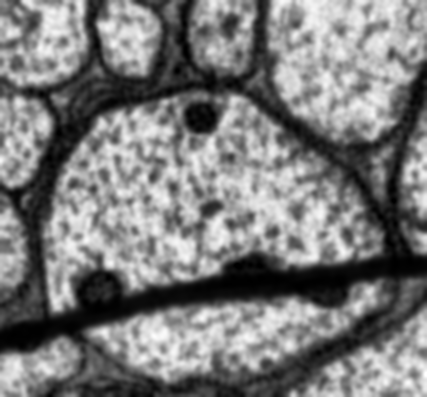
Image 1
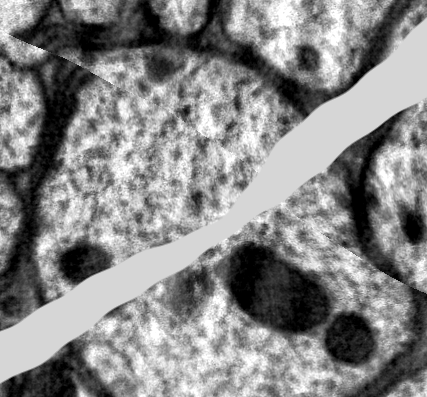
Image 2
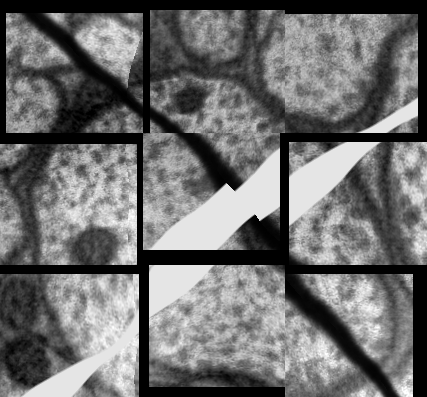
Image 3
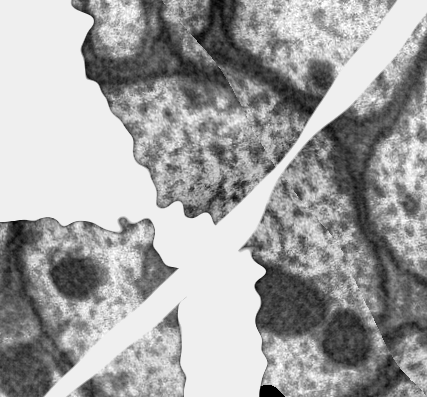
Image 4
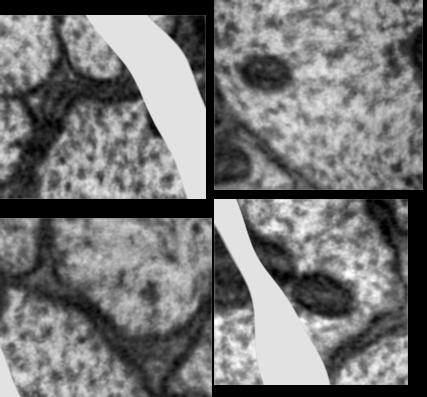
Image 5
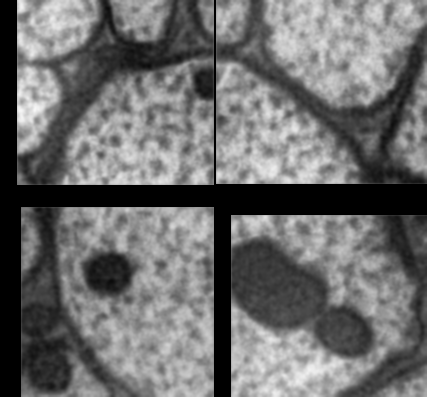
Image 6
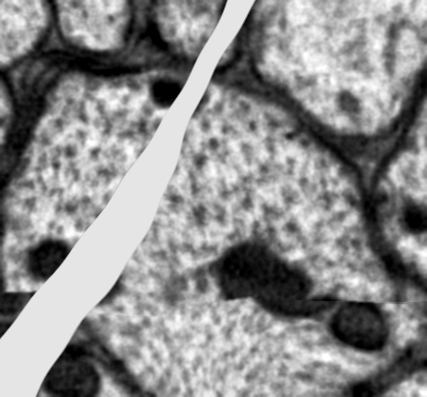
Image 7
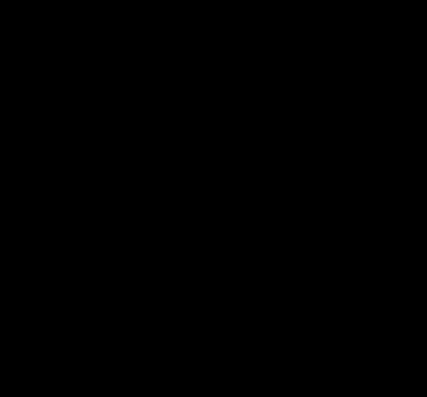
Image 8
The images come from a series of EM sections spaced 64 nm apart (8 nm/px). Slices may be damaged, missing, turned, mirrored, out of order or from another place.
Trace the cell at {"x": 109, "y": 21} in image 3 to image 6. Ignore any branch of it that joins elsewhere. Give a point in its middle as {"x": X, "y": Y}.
{"x": 141, "y": 2}

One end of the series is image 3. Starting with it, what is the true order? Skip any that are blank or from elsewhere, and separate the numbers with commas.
3, 1, 6, 5, 7, 2, 4

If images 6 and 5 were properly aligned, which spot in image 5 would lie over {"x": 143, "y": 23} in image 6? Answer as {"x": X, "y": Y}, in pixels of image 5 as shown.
{"x": 100, "y": 61}

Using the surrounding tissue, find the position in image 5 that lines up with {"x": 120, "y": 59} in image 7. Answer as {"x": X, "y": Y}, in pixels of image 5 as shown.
{"x": 120, "y": 86}

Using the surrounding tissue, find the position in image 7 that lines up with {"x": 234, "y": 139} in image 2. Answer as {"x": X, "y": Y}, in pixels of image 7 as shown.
{"x": 270, "y": 180}

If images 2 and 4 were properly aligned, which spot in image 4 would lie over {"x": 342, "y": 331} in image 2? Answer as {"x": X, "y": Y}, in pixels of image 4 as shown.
{"x": 339, "y": 331}

